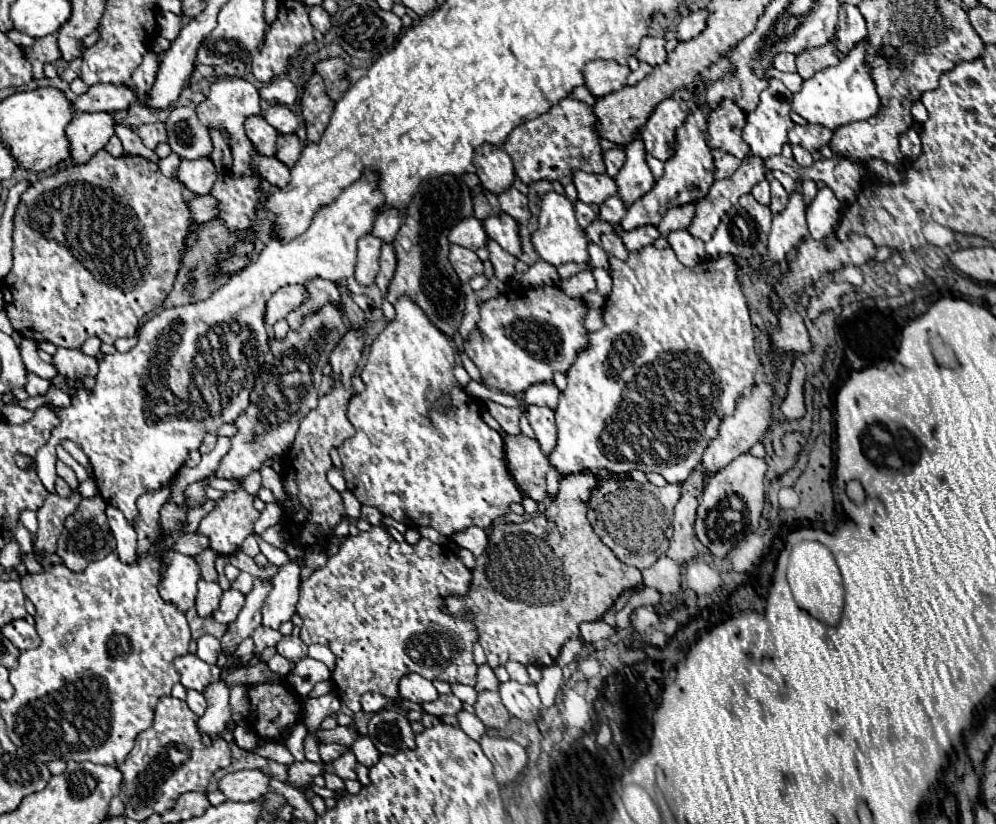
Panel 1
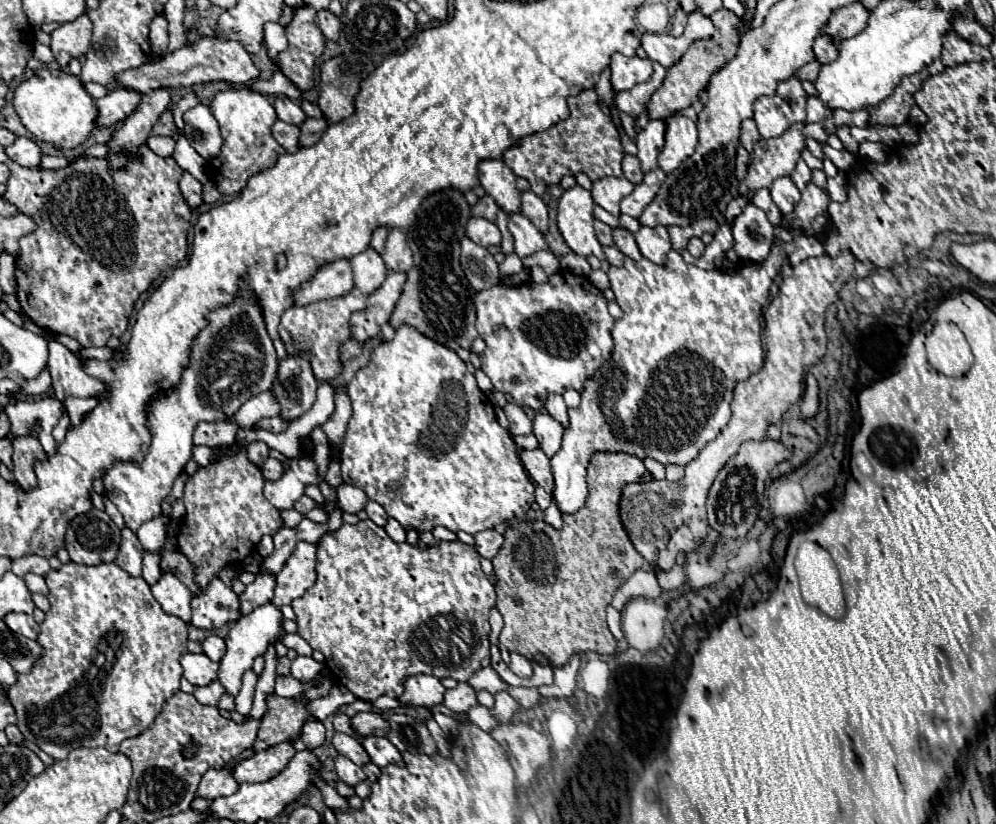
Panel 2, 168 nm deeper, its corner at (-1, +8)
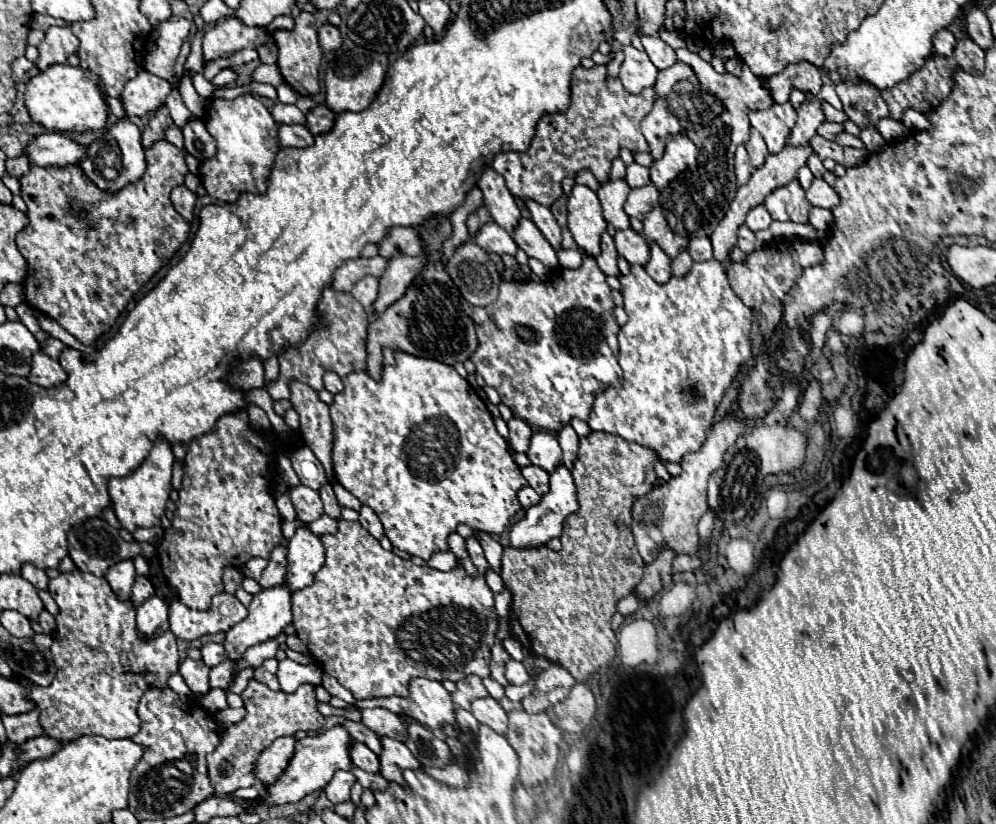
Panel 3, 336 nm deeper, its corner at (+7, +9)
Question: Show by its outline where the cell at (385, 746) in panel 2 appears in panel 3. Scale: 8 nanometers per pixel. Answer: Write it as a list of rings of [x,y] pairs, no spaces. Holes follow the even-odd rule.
[[[383,738],[383,752],[379,754],[381,760],[381,776],[387,782],[397,782],[399,786],[407,786],[403,780],[403,770],[417,770],[421,762],[411,754],[411,750],[393,738]]]

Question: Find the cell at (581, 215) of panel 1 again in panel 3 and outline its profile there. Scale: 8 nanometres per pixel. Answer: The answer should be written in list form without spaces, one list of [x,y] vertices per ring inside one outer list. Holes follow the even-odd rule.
[[[605,232],[605,234],[601,236],[601,256],[597,258],[599,268],[601,268],[607,276],[615,276],[615,274],[619,274],[617,260],[619,260],[619,254],[617,254],[617,250],[615,250],[615,242],[613,242],[613,238]]]

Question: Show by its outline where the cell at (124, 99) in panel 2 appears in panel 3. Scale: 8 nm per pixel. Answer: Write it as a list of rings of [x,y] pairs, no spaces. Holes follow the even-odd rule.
[[[139,70],[139,74],[125,84],[121,102],[127,116],[147,116],[149,112],[165,106],[171,92],[171,84],[149,70]]]

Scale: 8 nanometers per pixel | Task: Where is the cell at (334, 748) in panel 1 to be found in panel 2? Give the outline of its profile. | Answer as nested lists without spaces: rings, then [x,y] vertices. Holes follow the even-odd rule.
[[[335,733],[331,743],[333,743],[333,747],[337,749],[339,755],[349,757],[355,765],[365,765],[369,761],[369,755],[361,747],[361,741],[351,737],[351,735],[347,735],[347,733]]]

